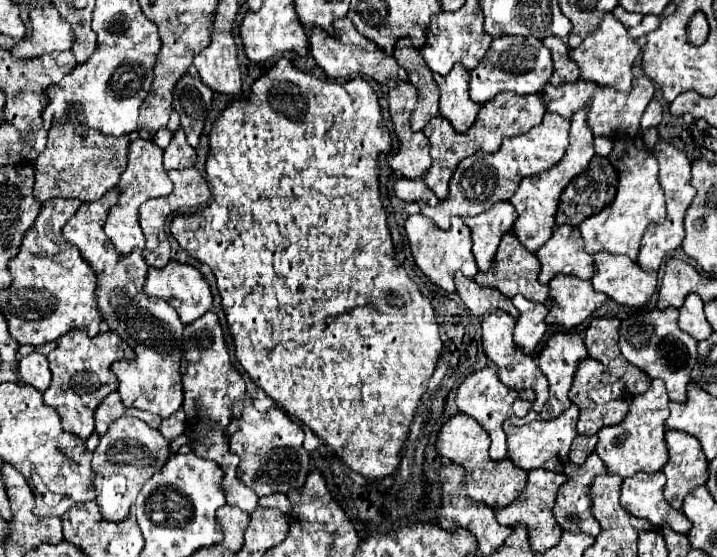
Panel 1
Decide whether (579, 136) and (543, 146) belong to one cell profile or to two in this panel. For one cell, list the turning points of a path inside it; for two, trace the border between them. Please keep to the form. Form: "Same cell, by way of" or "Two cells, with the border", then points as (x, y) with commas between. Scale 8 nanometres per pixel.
Two cells, with the border (509, 201), (519, 189), (519, 184), (524, 177), (546, 172), (551, 166), (559, 163), (559, 160), (569, 147), (570, 121)

